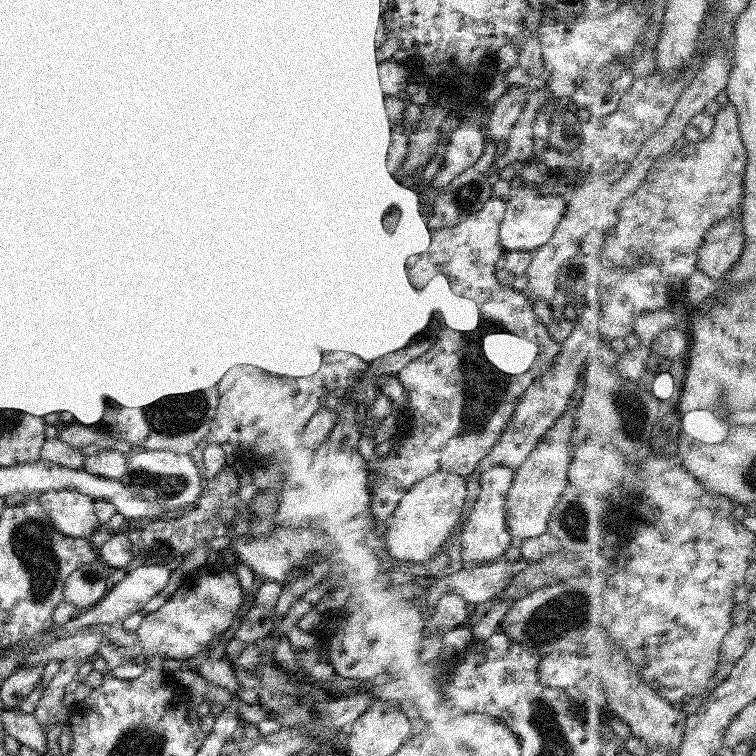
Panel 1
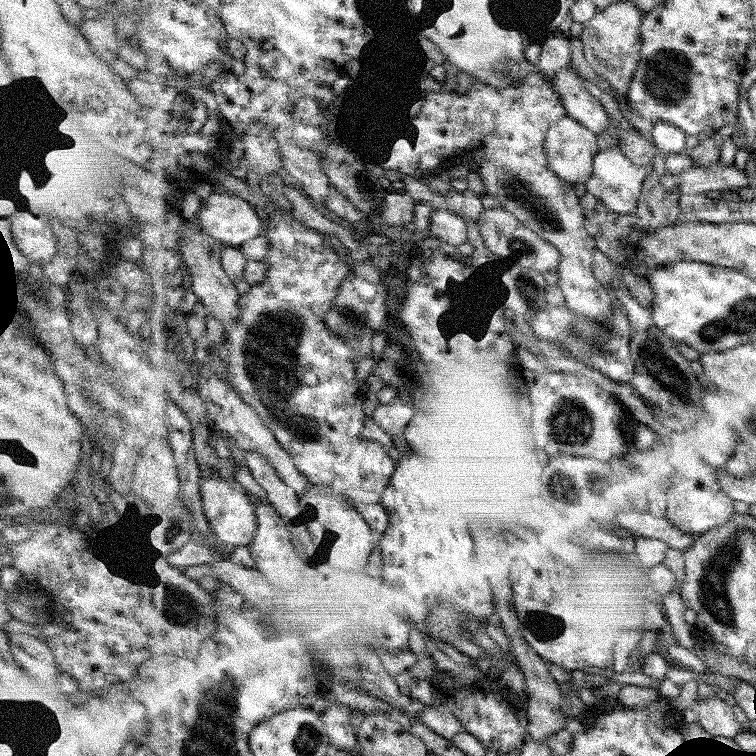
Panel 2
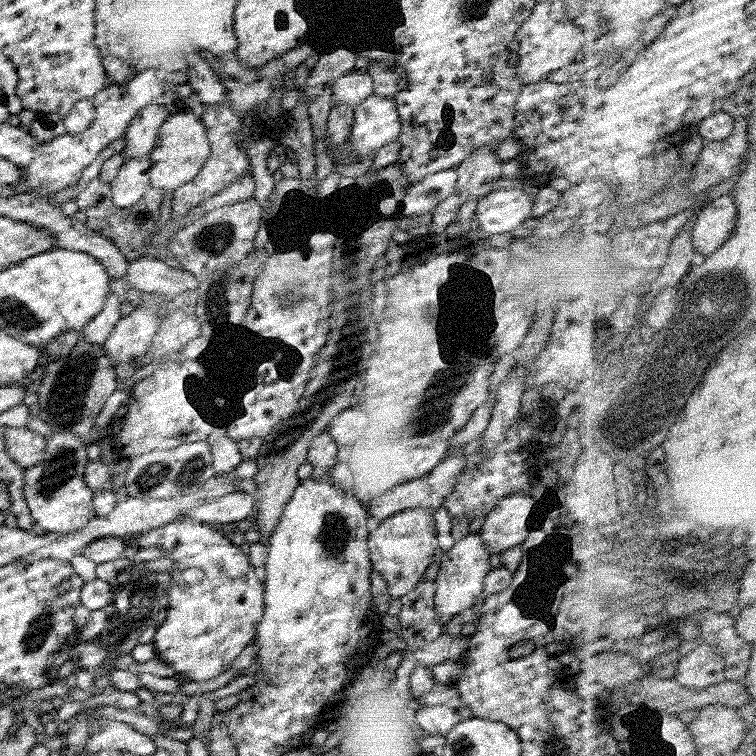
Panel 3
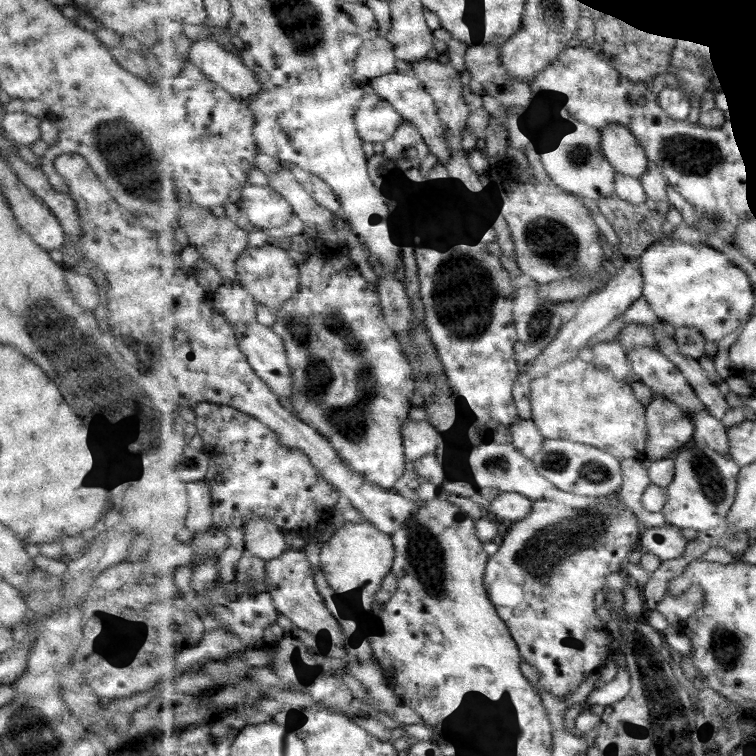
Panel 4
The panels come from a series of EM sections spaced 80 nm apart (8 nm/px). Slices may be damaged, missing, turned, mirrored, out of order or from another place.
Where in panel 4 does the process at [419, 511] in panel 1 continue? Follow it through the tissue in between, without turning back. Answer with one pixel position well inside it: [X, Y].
[358, 558]

